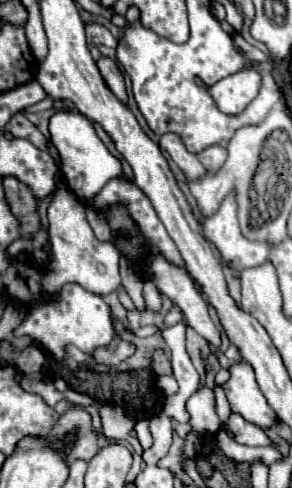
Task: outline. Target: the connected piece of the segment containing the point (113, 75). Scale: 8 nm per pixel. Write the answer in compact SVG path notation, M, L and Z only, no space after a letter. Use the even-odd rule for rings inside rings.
M101 57L101 59L97 61L97 67L99 67L99 71L101 71L101 75L103 75L105 83L107 83L107 87L113 91L113 95L115 95L121 103L127 105L129 97L127 97L127 89L125 89L123 75L121 75L119 69L117 69L117 63L115 63L113 59Z

